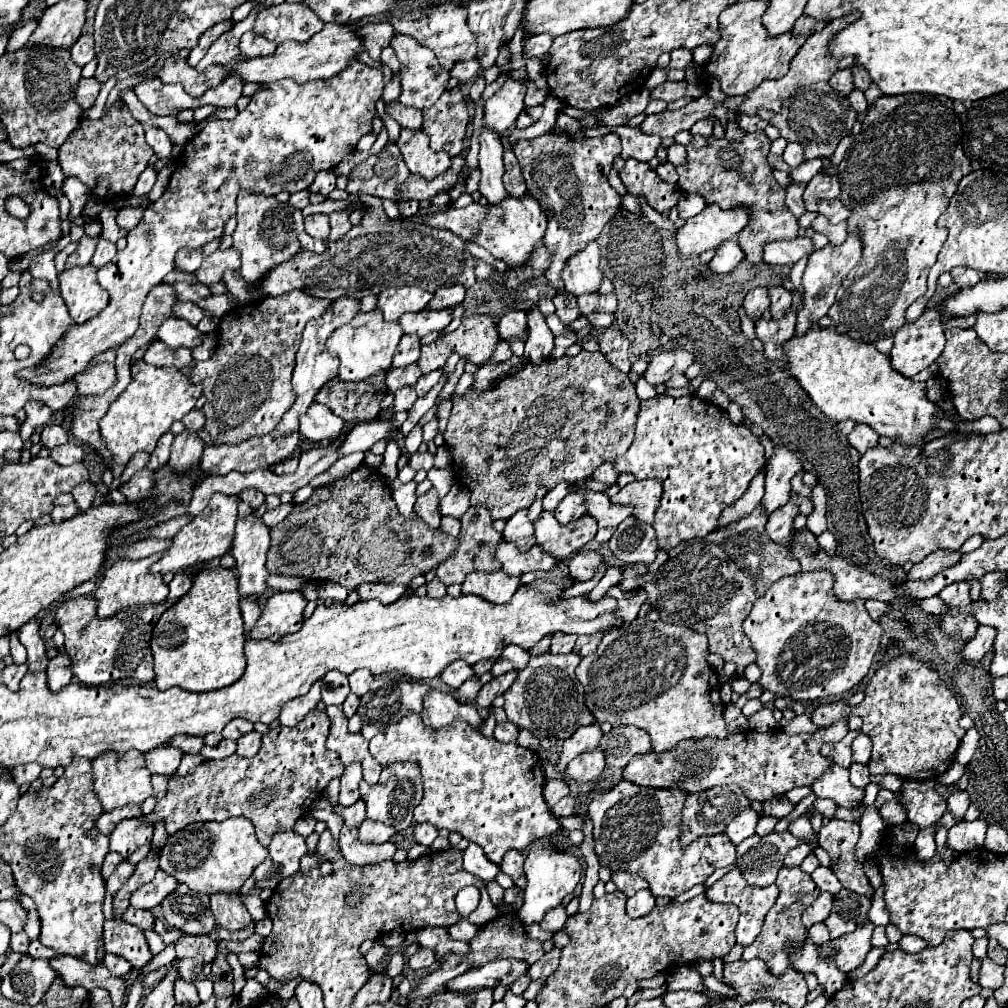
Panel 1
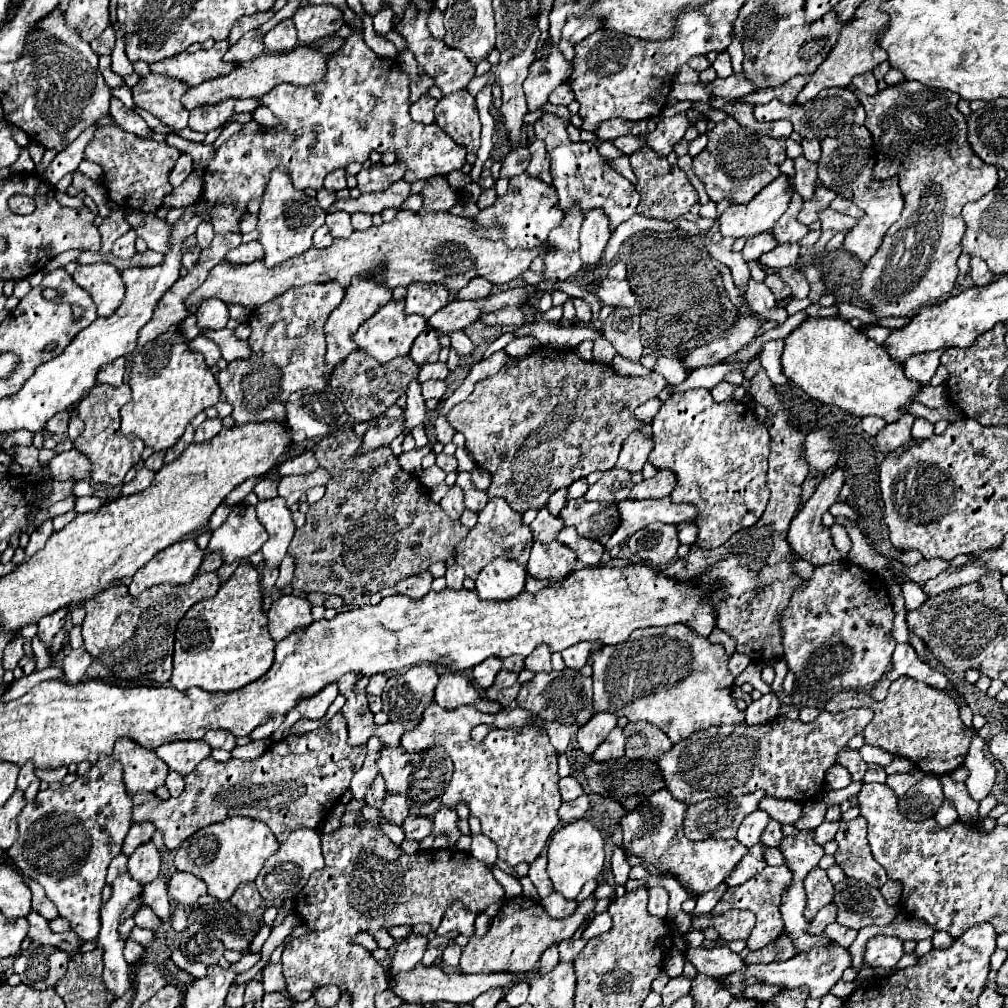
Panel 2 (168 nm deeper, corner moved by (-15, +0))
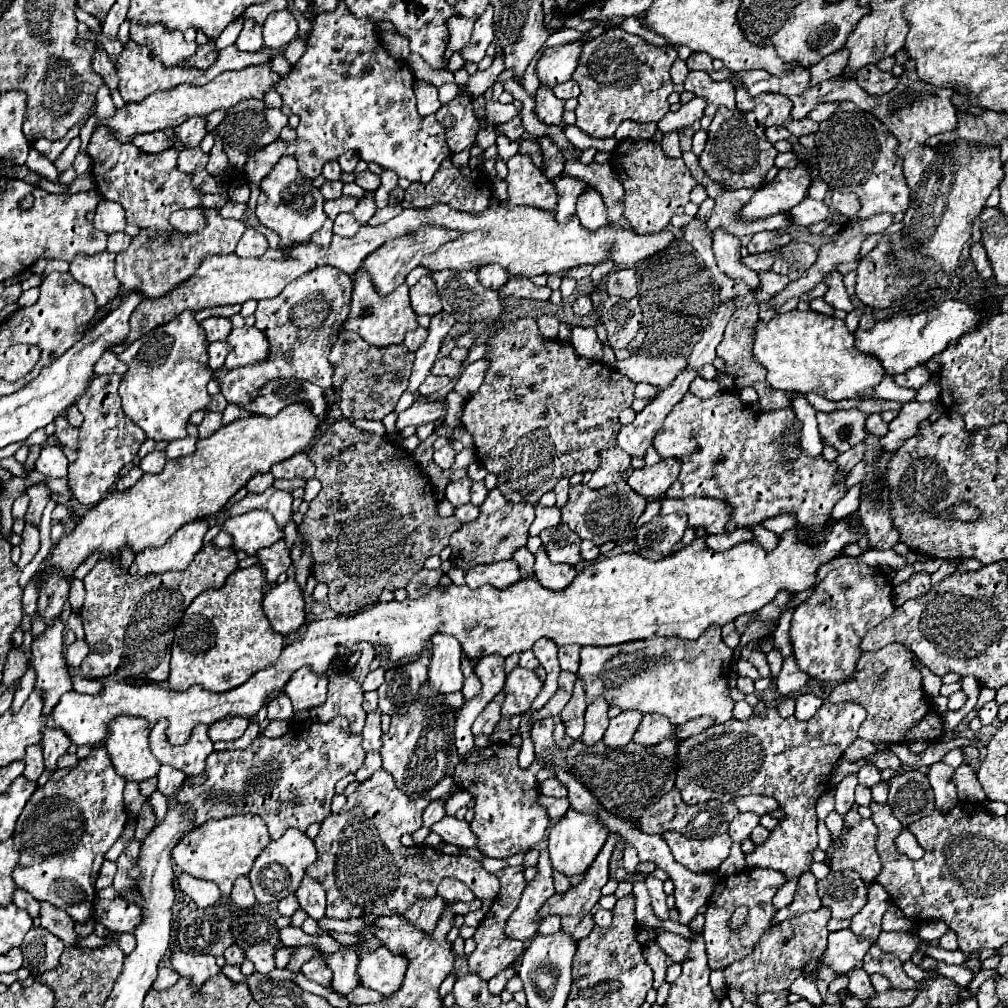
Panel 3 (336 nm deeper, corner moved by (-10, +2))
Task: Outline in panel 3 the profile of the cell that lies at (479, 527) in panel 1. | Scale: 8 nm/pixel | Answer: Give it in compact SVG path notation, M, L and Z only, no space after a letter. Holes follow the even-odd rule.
M492 489L486 497L486 501L480 505L480 515L476 521L462 525L452 537L450 537L450 549L452 549L452 563L464 571L480 565L480 563L494 563L502 559L512 559L514 551L520 547L526 547L528 529L534 521L534 507L526 503L510 503L498 493L498 489Z

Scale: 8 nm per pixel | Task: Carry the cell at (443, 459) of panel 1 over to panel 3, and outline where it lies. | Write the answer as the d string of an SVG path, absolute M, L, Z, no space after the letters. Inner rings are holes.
M480 481L480 483L474 483L472 485L472 489L470 489L470 503L472 505L482 505L484 503L484 499L486 499L486 487L484 487L484 481Z

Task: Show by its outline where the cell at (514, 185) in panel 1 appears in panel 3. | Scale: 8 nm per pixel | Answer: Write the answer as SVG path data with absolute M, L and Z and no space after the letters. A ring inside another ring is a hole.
M540 137L538 139L538 145L542 149L542 155L544 155L544 175L554 181L556 177L560 177L562 173L562 163L564 163L564 157L562 153L552 145L552 141L548 137Z

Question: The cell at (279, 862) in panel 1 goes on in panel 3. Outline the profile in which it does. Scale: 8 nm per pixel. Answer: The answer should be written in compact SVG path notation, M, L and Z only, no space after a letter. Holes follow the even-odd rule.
M288 829L278 841L272 841L254 861L254 867L252 871L248 873L250 881L252 881L252 887L254 887L254 893L256 893L256 899L258 903L276 903L292 893L296 893L300 881L304 879L304 873L310 865L314 865L318 859L318 853L316 853L316 847L312 843L312 839L308 839L306 833L298 831L298 829Z

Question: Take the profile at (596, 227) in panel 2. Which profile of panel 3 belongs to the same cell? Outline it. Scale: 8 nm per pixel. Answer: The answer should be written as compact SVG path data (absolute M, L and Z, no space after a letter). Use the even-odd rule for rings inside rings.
M586 189L578 197L578 207L576 207L576 217L580 219L582 227L594 231L604 225L608 225L606 219L606 205L602 201L602 195L594 189Z

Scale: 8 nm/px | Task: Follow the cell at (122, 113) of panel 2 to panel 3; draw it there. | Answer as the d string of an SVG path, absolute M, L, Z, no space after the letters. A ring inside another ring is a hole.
M154 131L154 133L136 133L132 137L132 143L140 147L144 153L160 153L162 149L172 147L164 135L164 131Z

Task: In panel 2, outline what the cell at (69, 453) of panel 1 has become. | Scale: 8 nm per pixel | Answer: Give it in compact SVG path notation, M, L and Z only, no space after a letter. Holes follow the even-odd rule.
M71 449L67 453L57 453L49 461L49 473L53 479L87 479L89 475L89 459L85 459L79 451Z

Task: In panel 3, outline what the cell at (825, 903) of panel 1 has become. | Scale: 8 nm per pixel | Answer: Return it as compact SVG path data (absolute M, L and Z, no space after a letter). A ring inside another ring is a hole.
M820 907L818 911L802 913L800 917L786 919L770 929L762 941L758 941L756 949L744 957L742 961L734 961L732 965L726 967L724 977L728 987L740 987L744 989L746 997L754 1001L758 993L772 991L778 993L782 989L788 989L796 977L802 973L810 973L818 965L818 953L822 953L826 945L826 923L830 921L830 909Z

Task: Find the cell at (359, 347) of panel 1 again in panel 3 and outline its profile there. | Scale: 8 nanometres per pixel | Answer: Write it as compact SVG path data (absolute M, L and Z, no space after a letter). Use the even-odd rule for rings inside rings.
M358 277L354 293L352 293L352 309L350 309L350 315L344 327L358 333L364 341L368 341L374 347L400 345L408 331L418 329L416 313L412 311L410 299L408 299L408 287L400 285L390 295L380 297L378 293L374 293L374 287L370 285L370 281L366 281L366 277Z

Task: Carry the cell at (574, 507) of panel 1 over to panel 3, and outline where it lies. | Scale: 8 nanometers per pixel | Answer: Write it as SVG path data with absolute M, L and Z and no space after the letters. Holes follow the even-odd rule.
M618 447L608 449L606 453L602 453L602 463L592 473L588 487L590 489L602 489L602 487L608 487L614 483L622 483L630 477L632 471L634 469L632 469L630 457L626 457L626 453L622 453Z

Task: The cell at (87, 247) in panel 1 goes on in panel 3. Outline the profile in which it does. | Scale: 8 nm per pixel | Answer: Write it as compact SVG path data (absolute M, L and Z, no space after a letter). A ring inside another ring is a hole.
M102 199L98 209L96 209L96 217L94 217L94 227L104 231L104 233L116 233L116 231L124 231L126 227L126 215L122 205L114 203L114 201L106 201Z

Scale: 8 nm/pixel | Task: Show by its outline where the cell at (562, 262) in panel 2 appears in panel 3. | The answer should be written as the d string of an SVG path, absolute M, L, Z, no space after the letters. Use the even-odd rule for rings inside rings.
M562 175L562 177L558 177L558 181L554 181L554 185L556 185L556 191L558 191L558 209L556 209L554 219L560 225L564 225L574 217L576 201L586 189L586 181Z

